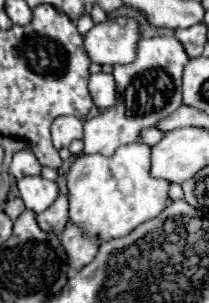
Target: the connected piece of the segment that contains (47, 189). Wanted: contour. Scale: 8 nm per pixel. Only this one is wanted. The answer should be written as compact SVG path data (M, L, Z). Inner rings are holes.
M26 176L18 180L18 192L26 208L32 212L44 212L58 196L56 182L44 180L42 176Z

